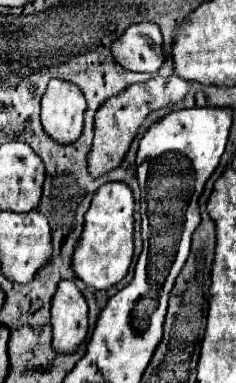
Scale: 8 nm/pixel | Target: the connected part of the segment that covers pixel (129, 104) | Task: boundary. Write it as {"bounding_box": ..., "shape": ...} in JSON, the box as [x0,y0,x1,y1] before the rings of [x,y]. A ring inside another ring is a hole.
{"bounding_box":[87,74,189,178],"shape":[[[171,74],[169,78],[153,76],[153,78],[147,80],[147,82],[131,84],[131,86],[125,88],[123,92],[119,92],[119,94],[115,94],[115,96],[107,98],[107,100],[99,106],[99,110],[97,110],[97,114],[95,114],[95,126],[93,126],[95,138],[93,138],[91,150],[89,150],[89,154],[87,154],[89,174],[91,174],[93,178],[99,178],[99,176],[103,176],[103,174],[115,170],[115,168],[123,162],[123,158],[125,158],[125,154],[127,154],[127,150],[129,150],[129,146],[131,146],[131,142],[133,142],[133,138],[135,138],[139,126],[143,124],[145,116],[147,116],[149,112],[157,110],[157,108],[179,104],[179,102],[185,98],[187,92],[189,92],[189,82],[185,82],[183,78]]]}

